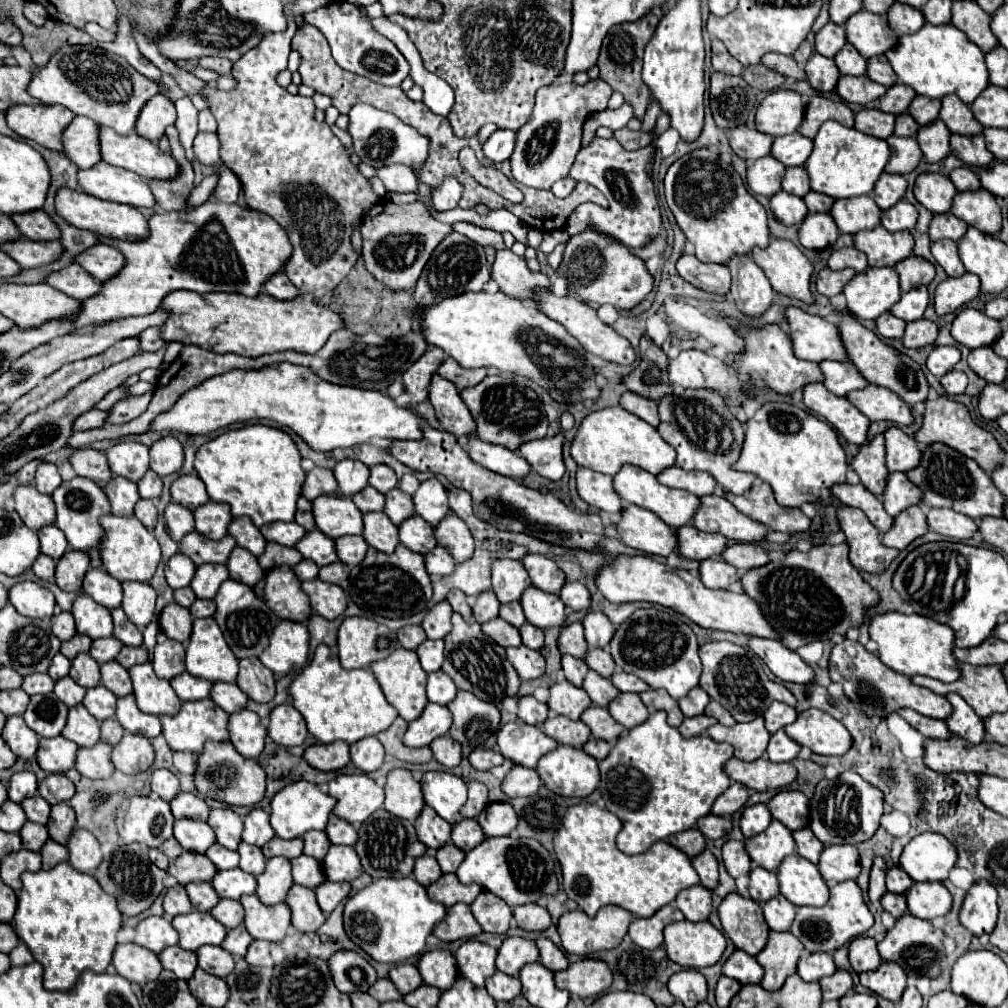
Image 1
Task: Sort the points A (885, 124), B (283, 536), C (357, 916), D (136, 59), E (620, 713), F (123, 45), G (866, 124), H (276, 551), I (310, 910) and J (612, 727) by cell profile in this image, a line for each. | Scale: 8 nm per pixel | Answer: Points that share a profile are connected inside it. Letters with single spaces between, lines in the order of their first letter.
A G
B
C
D F
E
H
I
J

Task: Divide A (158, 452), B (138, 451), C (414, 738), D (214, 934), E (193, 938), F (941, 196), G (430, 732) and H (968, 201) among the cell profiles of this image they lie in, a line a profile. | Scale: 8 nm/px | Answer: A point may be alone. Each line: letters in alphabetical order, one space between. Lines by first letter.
A
B
C G
D E
F
H

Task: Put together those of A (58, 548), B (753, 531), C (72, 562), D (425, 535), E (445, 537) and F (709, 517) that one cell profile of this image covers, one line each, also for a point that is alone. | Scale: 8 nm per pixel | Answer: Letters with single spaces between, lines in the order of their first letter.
A
B F
C
D
E

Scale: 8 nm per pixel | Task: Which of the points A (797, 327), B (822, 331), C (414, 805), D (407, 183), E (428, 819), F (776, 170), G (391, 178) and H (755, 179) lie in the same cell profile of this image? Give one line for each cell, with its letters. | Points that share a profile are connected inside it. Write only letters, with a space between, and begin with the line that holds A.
A B
C
D G
E
F H

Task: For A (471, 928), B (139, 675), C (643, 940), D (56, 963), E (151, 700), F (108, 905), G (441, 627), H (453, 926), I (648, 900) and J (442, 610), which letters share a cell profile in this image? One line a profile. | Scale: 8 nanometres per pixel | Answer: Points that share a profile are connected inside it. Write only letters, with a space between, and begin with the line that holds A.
A H
B E
C
D F
G J
I

